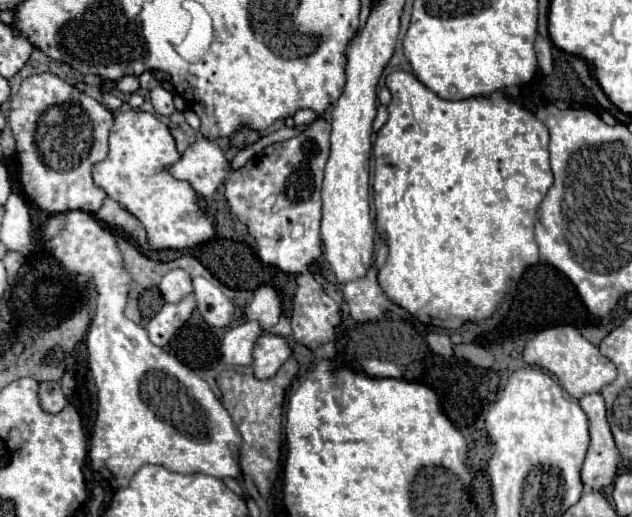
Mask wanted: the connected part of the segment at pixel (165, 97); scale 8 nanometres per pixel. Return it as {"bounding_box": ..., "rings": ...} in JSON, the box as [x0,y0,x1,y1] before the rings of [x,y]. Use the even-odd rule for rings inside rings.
{"bounding_box":[151,86,175,116],"rings":[[[157,86],[151,90],[151,104],[153,108],[159,112],[159,114],[165,114],[165,116],[171,116],[175,112],[175,106],[173,106],[173,96],[169,90],[165,90],[163,86]]]}

